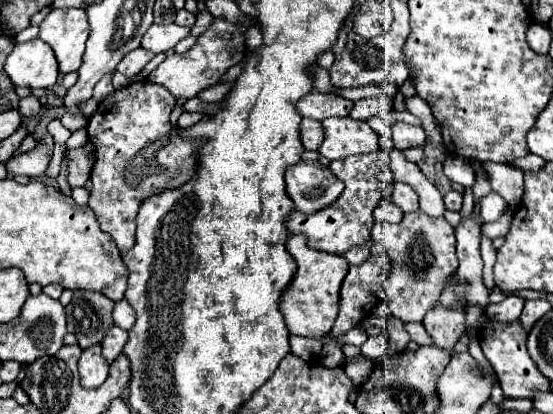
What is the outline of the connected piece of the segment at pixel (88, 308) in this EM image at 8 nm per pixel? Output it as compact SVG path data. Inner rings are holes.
M75 290L71 302L65 306L67 330L73 332L81 348L99 344L107 328L113 326L111 310L115 302L105 294L95 294L93 290Z

